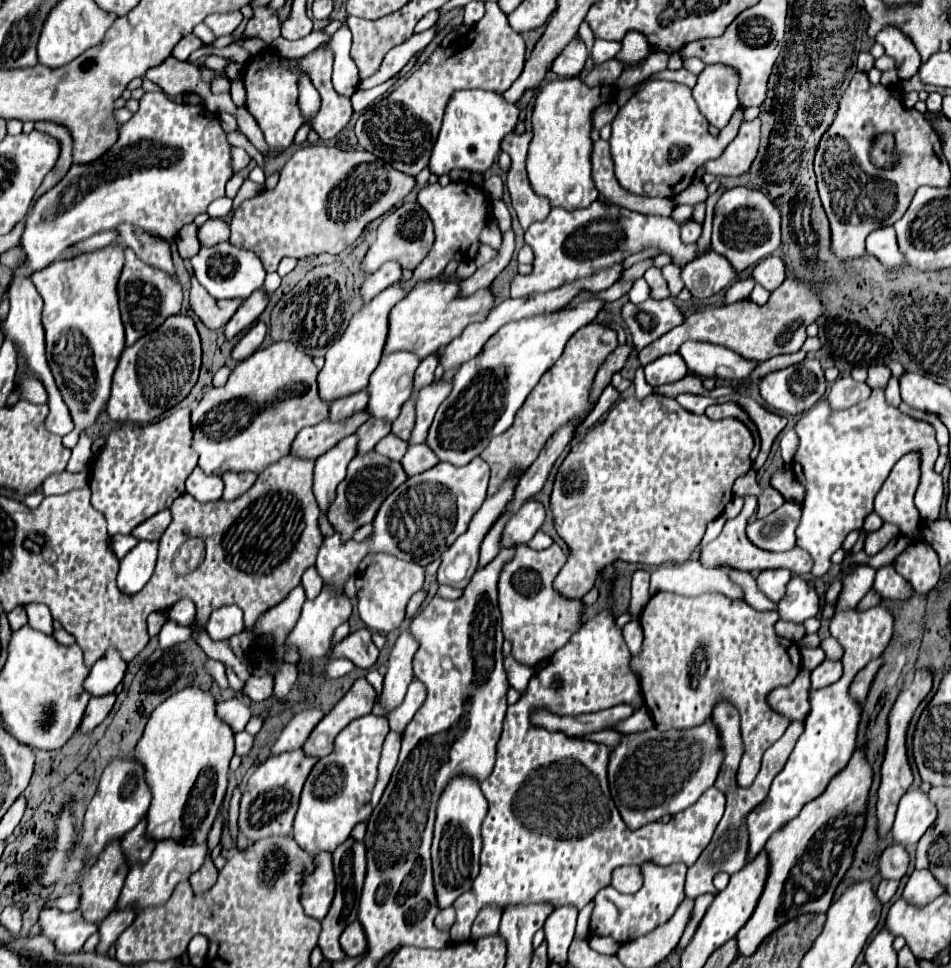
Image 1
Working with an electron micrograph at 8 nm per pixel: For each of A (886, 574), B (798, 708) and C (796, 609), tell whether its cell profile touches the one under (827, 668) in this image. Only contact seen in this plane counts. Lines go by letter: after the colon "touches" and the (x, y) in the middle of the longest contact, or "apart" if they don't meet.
A: apart
B: touches (810, 680)
C: apart

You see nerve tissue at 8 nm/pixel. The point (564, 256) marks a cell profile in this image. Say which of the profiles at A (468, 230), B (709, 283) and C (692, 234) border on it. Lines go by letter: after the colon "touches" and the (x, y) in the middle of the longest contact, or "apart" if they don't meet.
A: apart
B: touches (691, 260)
C: touches (682, 239)

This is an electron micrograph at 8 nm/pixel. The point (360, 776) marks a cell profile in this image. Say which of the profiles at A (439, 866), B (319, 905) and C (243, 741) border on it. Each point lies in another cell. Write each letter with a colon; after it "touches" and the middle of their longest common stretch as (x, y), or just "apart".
A: apart
B: touches (323, 852)
C: apart

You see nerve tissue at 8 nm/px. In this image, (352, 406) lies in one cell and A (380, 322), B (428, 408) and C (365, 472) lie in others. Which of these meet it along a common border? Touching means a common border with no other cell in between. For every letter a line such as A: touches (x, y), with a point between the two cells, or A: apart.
A: touches (348, 394)
B: apart
C: apart

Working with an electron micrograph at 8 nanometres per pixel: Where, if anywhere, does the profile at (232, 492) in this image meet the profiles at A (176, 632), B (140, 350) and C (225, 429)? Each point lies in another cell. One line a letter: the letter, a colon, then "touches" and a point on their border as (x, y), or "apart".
A: apart
B: apart
C: touches (239, 471)

